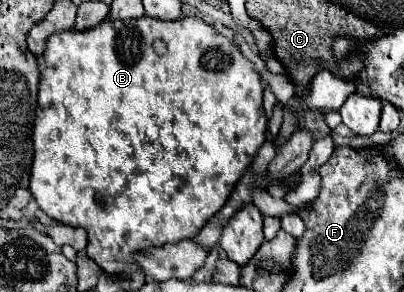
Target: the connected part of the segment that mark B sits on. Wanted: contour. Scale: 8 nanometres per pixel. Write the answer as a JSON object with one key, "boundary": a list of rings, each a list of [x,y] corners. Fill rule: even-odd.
{"boundary":[[[152,17],[140,19],[104,19],[98,27],[86,31],[62,31],[50,35],[44,49],[44,69],[40,73],[40,91],[36,105],[36,119],[32,127],[32,145],[34,159],[30,167],[30,193],[36,199],[38,207],[52,219],[82,227],[88,231],[86,253],[96,261],[108,275],[122,275],[126,271],[136,271],[134,255],[146,247],[162,247],[166,243],[176,243],[182,239],[192,239],[202,225],[222,209],[228,195],[232,193],[238,179],[248,169],[252,157],[264,143],[266,133],[266,115],[262,109],[262,81],[254,71],[254,65],[240,53],[240,49],[220,35],[214,27],[196,17],[182,17],[176,21],[158,21]],[[154,41],[166,43],[166,53],[158,55],[152,47]]]}

